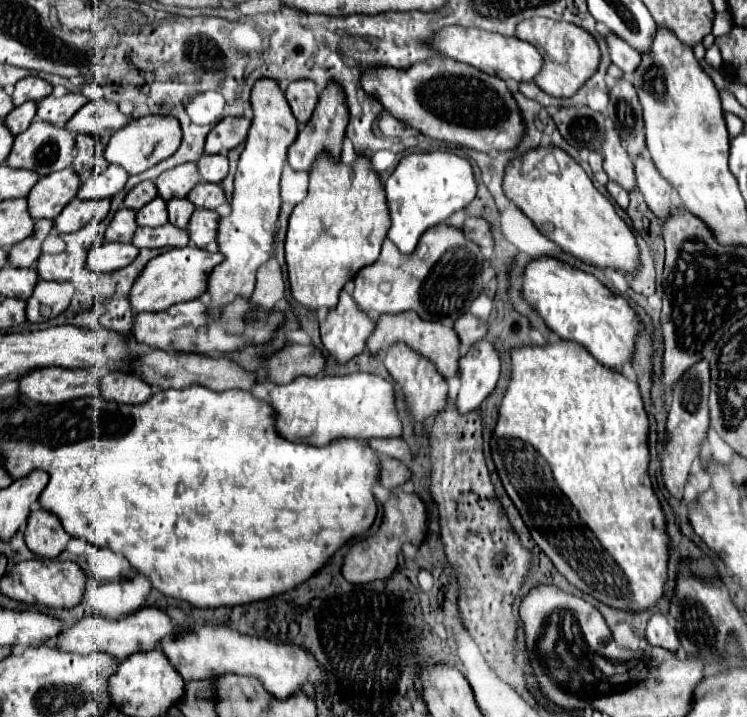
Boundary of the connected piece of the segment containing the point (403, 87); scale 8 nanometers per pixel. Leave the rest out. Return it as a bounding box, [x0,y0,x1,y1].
[361,57,525,153]

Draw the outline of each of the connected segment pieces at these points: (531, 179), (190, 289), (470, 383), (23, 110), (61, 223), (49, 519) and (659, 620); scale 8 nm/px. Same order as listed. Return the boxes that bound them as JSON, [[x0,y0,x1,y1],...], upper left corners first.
[[503,145,639,273],[131,245,223,313],[457,339,499,415],[3,101,37,135],[53,199,109,233],[25,509,71,559],[645,613,677,651]]

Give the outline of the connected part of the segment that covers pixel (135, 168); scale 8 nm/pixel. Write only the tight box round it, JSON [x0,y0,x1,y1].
[103,115,181,175]

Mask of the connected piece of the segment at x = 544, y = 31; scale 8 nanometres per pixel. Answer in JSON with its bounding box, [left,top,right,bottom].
[515,17,601,97]

